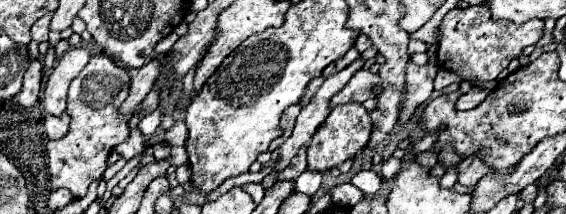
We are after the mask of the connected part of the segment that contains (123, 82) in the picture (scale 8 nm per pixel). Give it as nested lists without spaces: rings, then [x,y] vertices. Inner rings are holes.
[[[106,54],[92,56],[90,64],[86,64],[84,70],[72,80],[68,92],[68,114],[72,118],[70,132],[62,140],[48,142],[48,169],[52,190],[68,188],[76,198],[82,198],[86,196],[90,182],[104,174],[106,158],[114,146],[128,138],[128,122],[136,112],[142,110],[142,106],[138,106],[128,116],[118,114],[118,108],[128,98],[128,88],[128,72]]]

